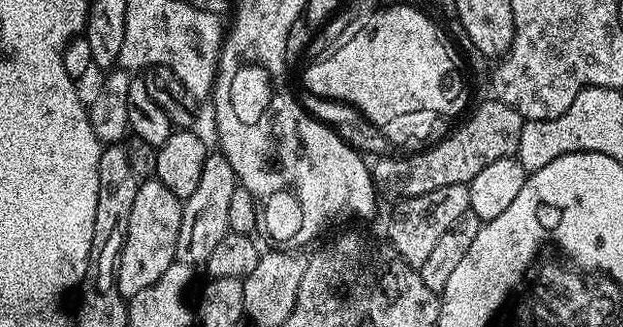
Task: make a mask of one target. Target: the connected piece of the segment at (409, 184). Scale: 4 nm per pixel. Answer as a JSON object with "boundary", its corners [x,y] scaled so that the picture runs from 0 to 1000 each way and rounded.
{"boundary":[[[806,309],[775,315],[730,404],[727,398],[709,425],[693,434],[687,462],[666,474],[661,486],[628,486],[608,480],[599,498],[599,557],[628,615],[669,602],[689,590],[689,578],[708,578],[708,566],[754,560],[778,505],[791,505],[799,486],[822,483],[833,459],[836,401],[841,382],[838,352]]]}

